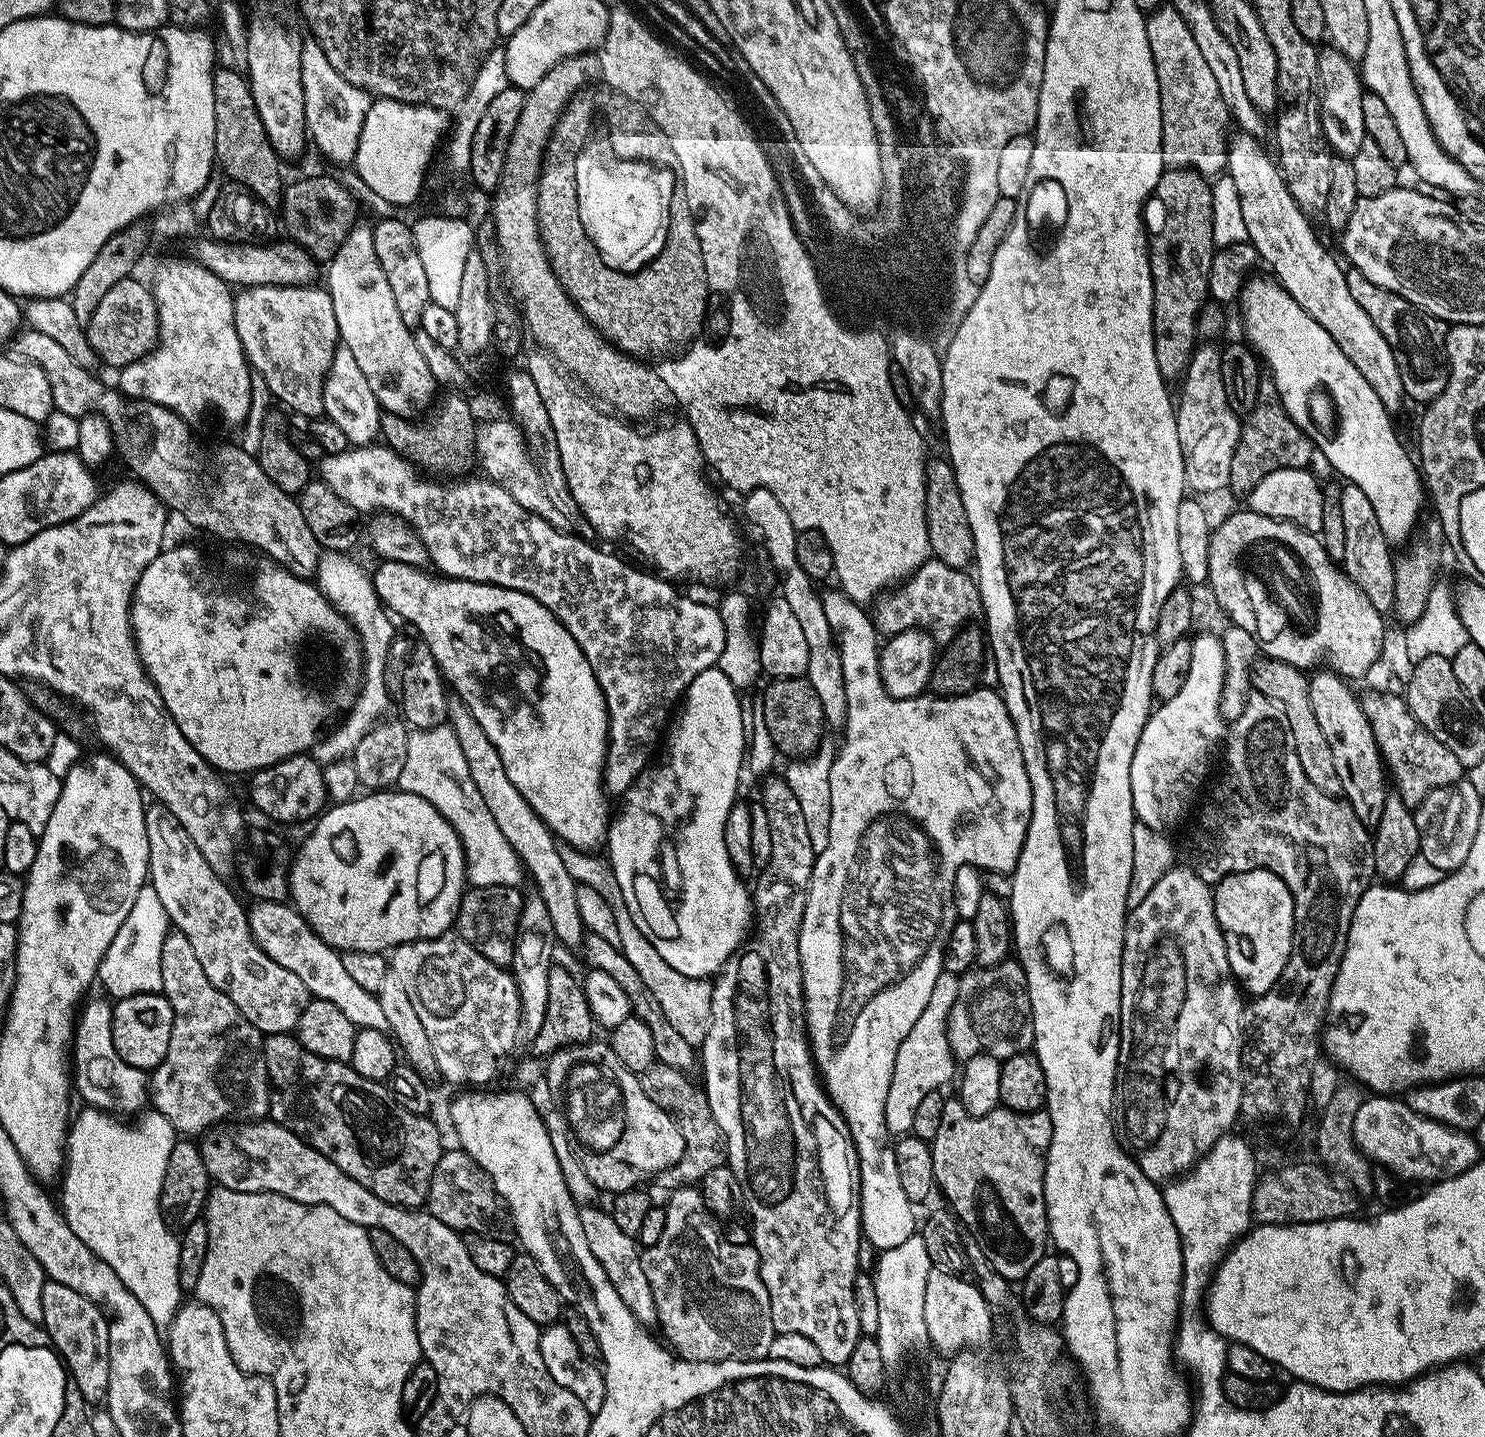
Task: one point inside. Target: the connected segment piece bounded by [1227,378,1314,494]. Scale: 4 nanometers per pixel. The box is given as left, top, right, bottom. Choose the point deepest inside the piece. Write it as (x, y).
(1269, 440)

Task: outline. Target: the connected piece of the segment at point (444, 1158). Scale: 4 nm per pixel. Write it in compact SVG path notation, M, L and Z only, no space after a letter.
M441 1151L440 1161L430 1178L427 1211L438 1222L446 1222L455 1232L461 1234L483 1234L508 1238L513 1235L512 1213L498 1194L491 1176L466 1151Z

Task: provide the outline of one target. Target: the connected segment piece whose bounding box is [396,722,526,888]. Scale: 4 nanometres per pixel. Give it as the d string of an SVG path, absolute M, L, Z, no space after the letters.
M451 723L408 732L406 761L396 784L403 792L426 798L454 826L463 842L465 879L469 885L489 888L491 885L519 887L522 884L521 880L526 876L523 860L509 839L502 834L493 812L486 806L485 798L470 774L462 744Z

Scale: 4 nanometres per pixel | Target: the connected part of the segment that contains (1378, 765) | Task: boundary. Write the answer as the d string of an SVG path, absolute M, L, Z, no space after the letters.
M1328 668L1315 671L1308 681L1311 710L1322 734L1325 735L1330 754L1333 755L1334 770L1338 773L1340 789L1348 795L1349 804L1356 811L1356 815L1366 818L1369 812L1377 814L1382 808L1382 788L1387 782L1386 770L1363 705L1349 686L1351 685L1344 678Z

